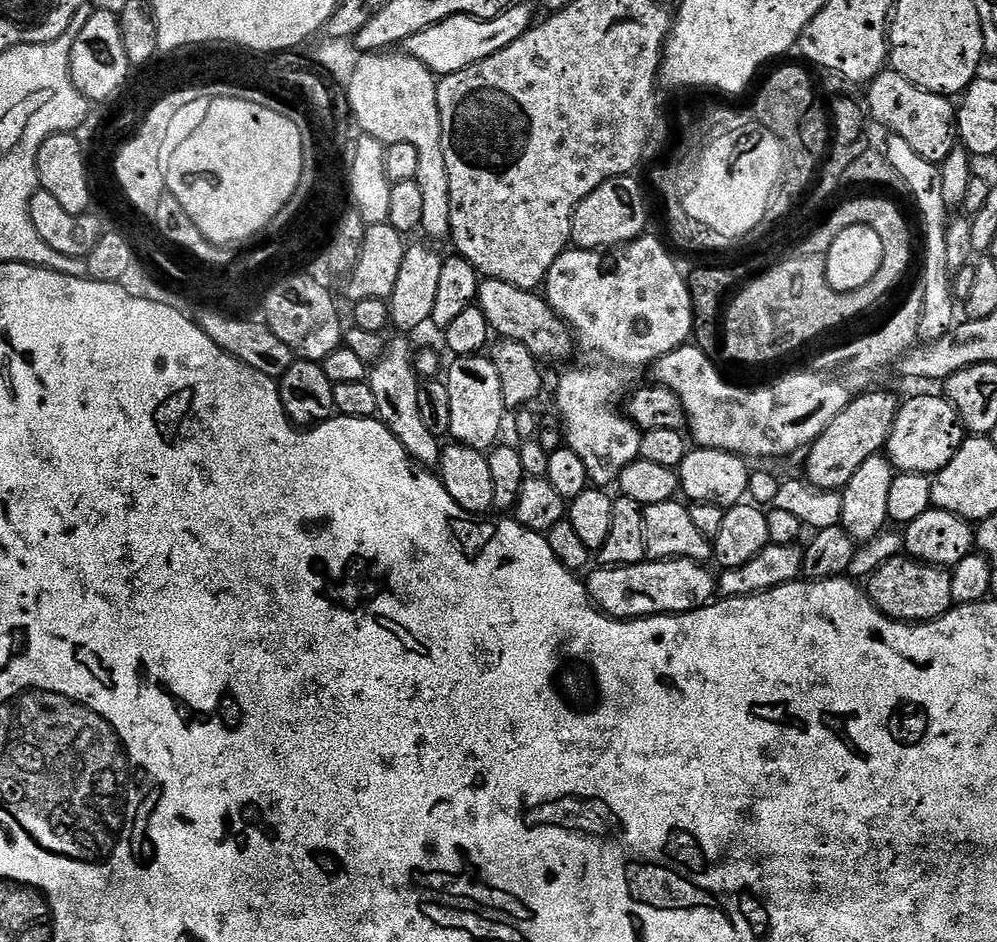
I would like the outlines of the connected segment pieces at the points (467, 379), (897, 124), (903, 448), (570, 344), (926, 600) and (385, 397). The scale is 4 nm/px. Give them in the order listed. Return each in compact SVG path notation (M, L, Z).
M487 355L462 356L451 361L446 383L450 390L450 436L455 443L465 444L474 450L487 453L497 447L501 439L500 427L504 424L506 409L502 398L502 381L498 378L498 370L494 370L494 362Z
M891 70L878 73L872 79L872 83L867 85L866 92L868 92L867 115L871 119L873 116L882 127L889 128L887 131L891 135L906 142L906 146L910 146L914 154L939 166L953 148L957 147L957 109L949 97L922 90Z
M943 395L916 396L899 405L886 445L886 455L897 473L917 472L931 477L954 458L966 439L966 429L960 423L956 407Z
M484 278L481 279L475 303L482 314L486 314L486 322L497 337L526 346L526 350L530 350L530 354L534 354L541 362L564 360L574 352L574 333L564 319L548 305L545 297L536 295L540 294L522 290L510 282Z
M911 558L889 559L866 580L866 595L874 607L889 620L910 625L926 624L952 611L951 571L930 564L921 564Z
M396 340L387 345L384 355L371 365L368 385L374 390L374 398L378 402L376 416L402 442L408 455L417 464L436 466L440 462L442 451L441 437L430 434L426 422L422 418L422 409L418 406L418 390L422 383L414 363L414 351L404 340Z

